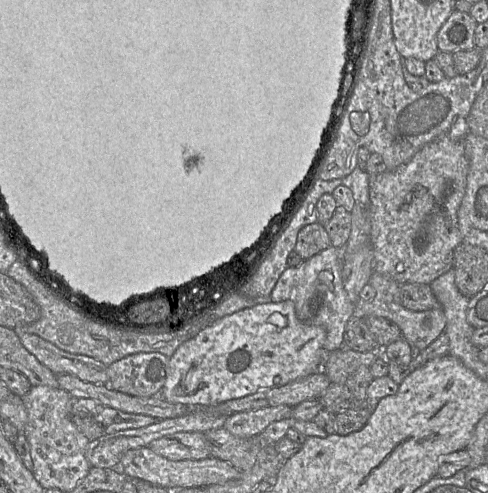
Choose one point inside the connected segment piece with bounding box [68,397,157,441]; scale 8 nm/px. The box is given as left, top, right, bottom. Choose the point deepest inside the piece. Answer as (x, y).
(92, 418)

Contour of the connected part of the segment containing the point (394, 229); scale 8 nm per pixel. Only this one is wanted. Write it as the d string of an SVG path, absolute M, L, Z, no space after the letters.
M438 138L425 145L412 159L392 171L369 177L371 242L374 249L374 272L398 283L428 284L453 268L454 251L462 243L458 210L464 198L469 162L463 140Z

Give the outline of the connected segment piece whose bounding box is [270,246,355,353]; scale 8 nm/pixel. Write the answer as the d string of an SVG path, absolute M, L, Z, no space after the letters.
M330 246L312 258L304 260L299 267L288 267L270 294L271 302L292 301L296 316L301 322L325 329L324 353L343 347L346 324L355 313L355 304L349 299L342 282L343 263L344 248Z

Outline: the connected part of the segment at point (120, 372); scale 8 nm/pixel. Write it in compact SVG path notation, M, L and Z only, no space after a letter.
M158 352L136 353L108 366L109 385L131 396L159 395L168 376L169 357Z

